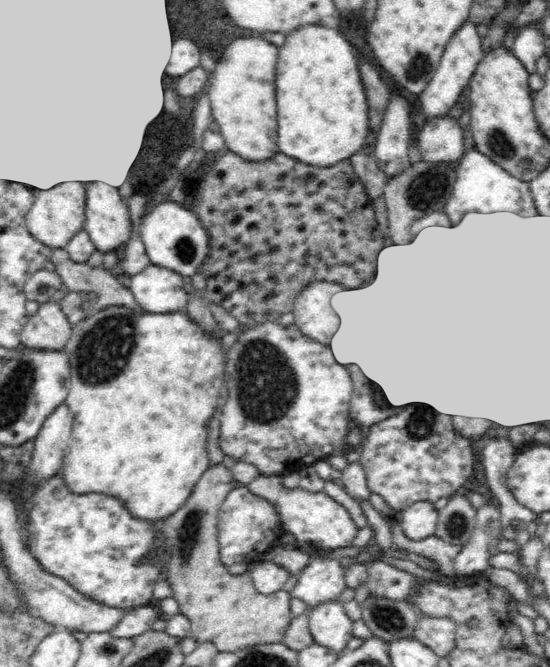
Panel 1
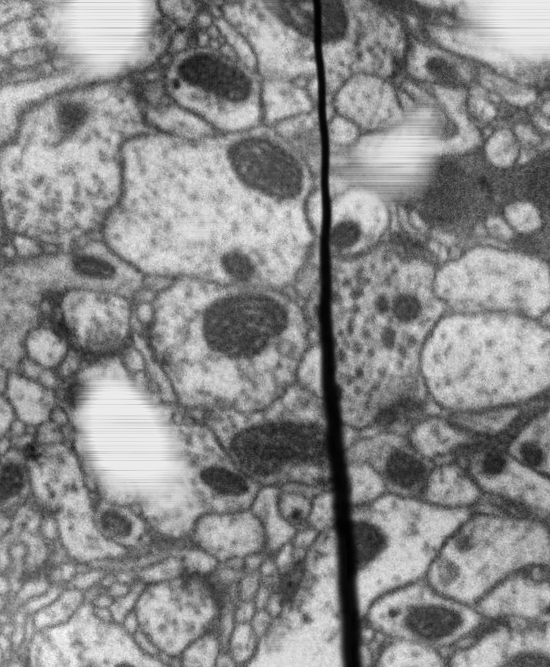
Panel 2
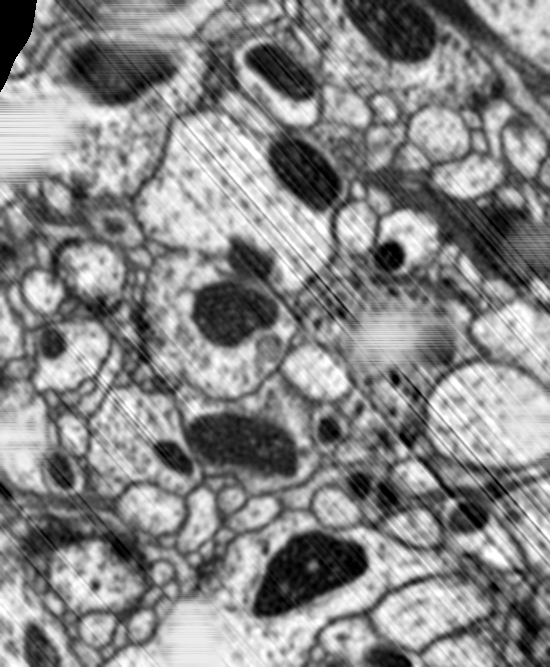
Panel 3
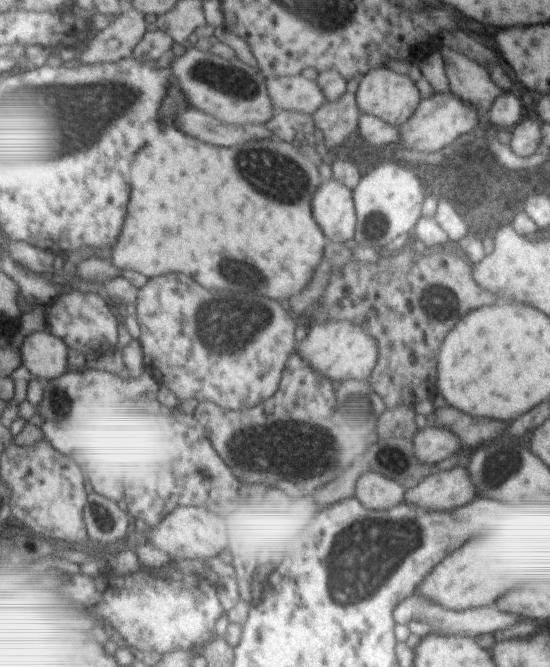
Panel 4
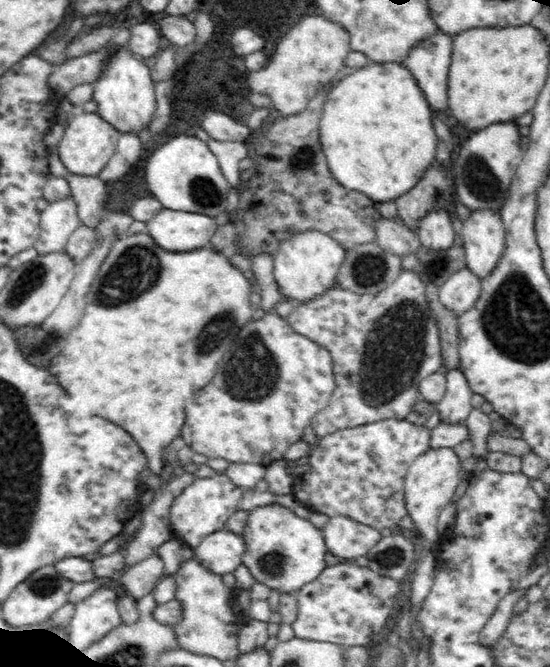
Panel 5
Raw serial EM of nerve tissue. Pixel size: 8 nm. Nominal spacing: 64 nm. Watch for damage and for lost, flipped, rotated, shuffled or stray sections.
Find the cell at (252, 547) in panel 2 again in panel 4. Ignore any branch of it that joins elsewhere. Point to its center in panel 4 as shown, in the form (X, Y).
(188, 533)

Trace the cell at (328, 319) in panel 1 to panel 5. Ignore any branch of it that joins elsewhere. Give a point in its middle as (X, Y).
(307, 264)

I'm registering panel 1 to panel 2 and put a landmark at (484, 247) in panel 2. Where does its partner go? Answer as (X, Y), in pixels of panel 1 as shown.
(207, 96)

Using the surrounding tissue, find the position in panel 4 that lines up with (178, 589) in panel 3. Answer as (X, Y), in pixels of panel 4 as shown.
(245, 605)

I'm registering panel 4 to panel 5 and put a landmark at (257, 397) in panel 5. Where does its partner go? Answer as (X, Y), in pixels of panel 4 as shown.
(209, 338)

